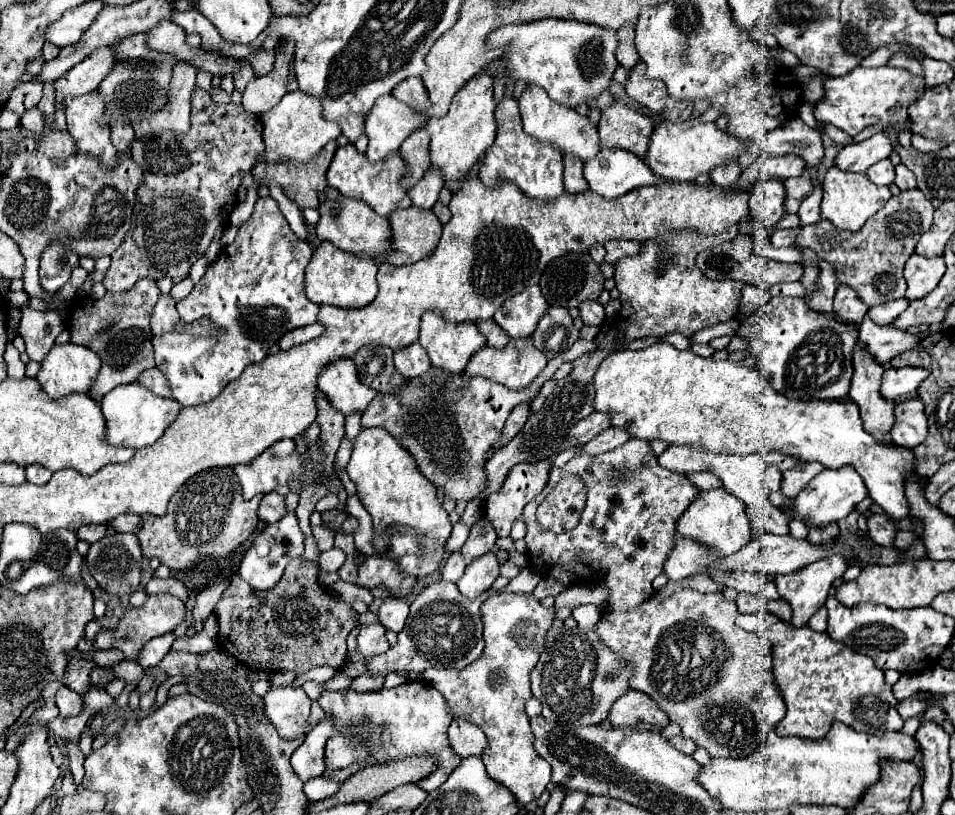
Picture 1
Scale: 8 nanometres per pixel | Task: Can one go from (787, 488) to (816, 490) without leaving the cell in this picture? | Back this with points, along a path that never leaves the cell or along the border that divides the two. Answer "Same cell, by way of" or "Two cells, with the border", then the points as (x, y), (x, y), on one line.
Two cells, with the border (793, 500), (808, 486), (808, 483), (811, 482), (811, 480), (814, 477), (816, 477), (818, 473), (821, 473), (825, 468)

